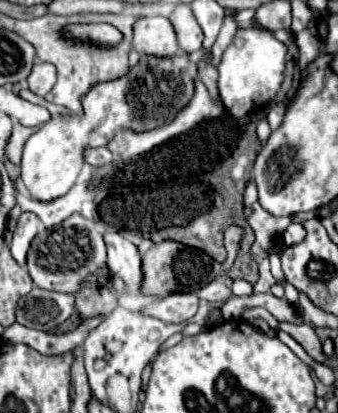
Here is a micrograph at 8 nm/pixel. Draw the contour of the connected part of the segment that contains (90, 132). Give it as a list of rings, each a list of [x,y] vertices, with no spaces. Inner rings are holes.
[[[179,52],[177,56],[145,56],[139,58],[141,64],[131,66],[131,70],[117,78],[101,84],[93,84],[85,96],[81,96],[83,114],[57,114],[45,122],[27,142],[23,150],[21,182],[35,200],[53,200],[63,196],[77,180],[81,166],[85,164],[85,148],[107,146],[119,128],[131,132],[149,132],[159,126],[169,124],[179,110],[183,110],[195,92],[197,64],[191,54]]]

